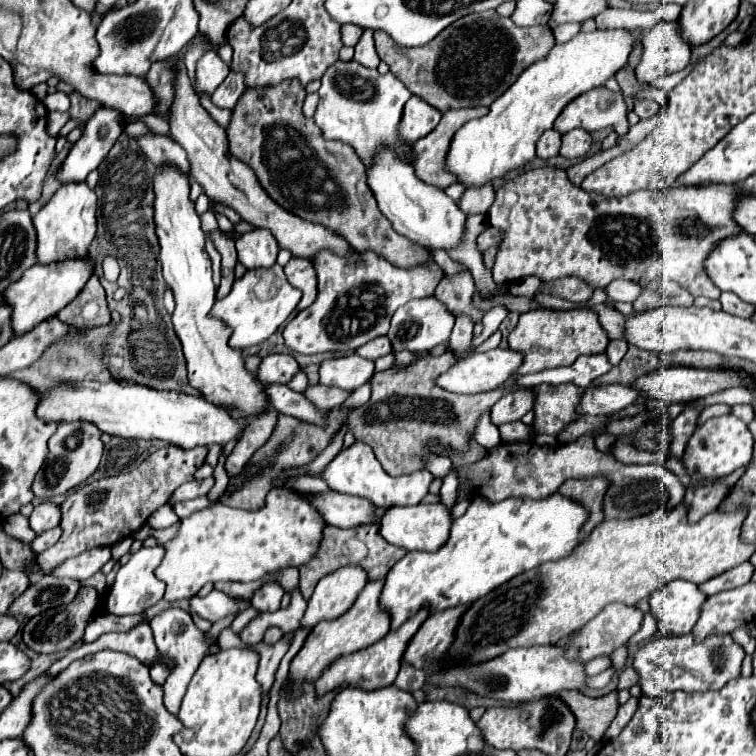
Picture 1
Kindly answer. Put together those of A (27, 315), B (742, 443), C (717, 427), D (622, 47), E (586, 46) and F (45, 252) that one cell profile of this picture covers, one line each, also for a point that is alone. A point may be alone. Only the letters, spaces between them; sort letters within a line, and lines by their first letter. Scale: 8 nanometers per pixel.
A
B C
D E
F

